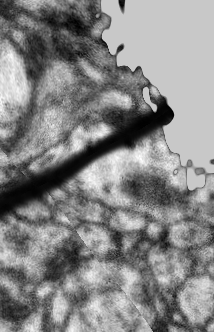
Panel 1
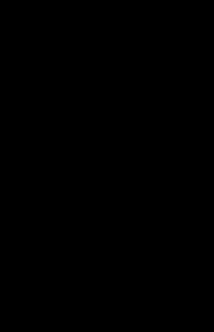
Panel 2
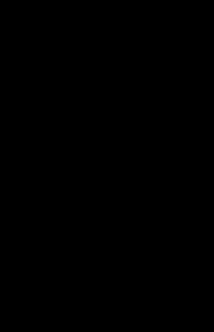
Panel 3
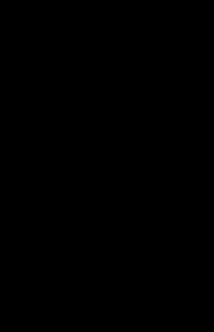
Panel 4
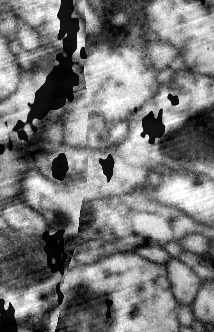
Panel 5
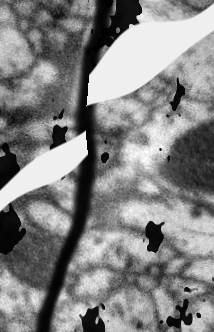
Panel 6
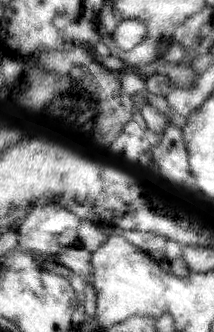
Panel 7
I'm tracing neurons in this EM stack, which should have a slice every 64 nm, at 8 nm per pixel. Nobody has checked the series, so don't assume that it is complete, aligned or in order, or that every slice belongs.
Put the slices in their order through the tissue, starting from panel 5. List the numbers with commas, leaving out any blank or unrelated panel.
5, 6, 1, 7

